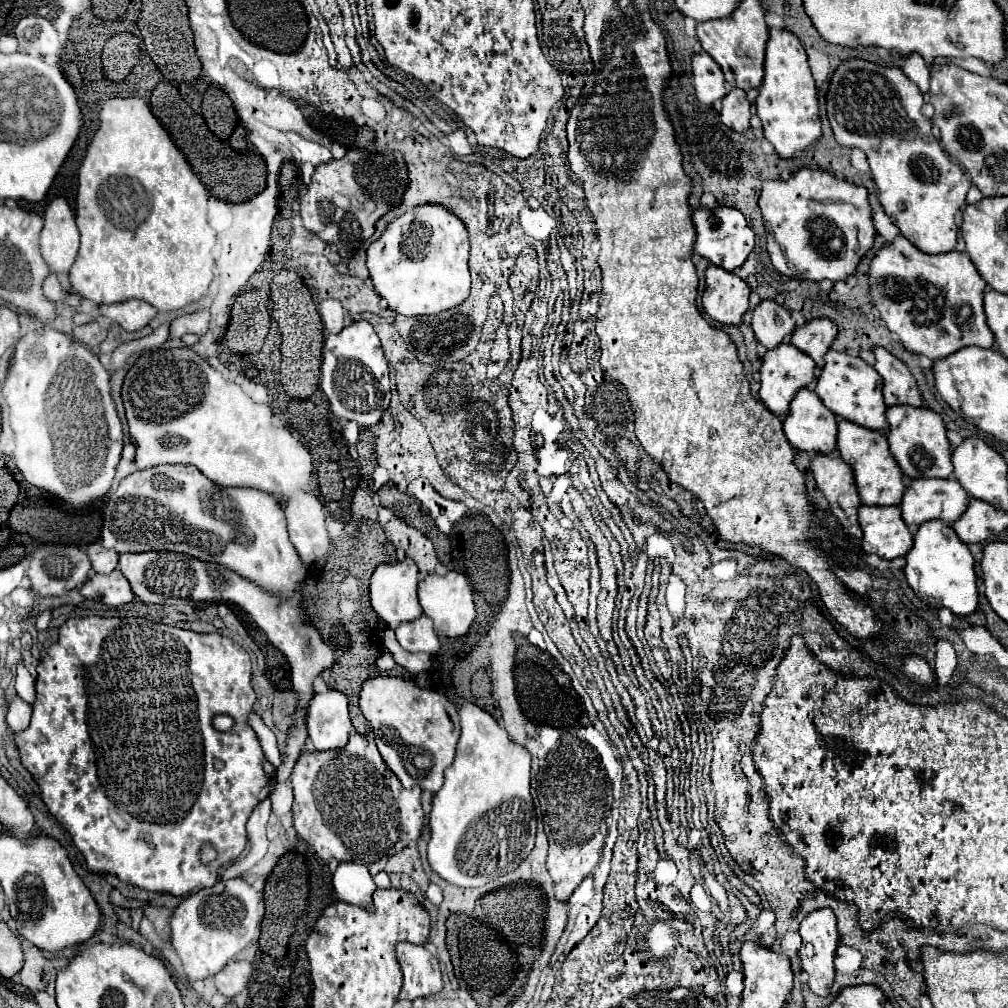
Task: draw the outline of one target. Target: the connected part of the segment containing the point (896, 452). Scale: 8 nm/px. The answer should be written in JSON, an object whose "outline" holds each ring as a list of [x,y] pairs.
{"outline":[[[892,406],[886,412],[890,422],[890,430],[886,434],[890,442],[890,452],[900,464],[902,472],[908,478],[950,478],[954,472],[952,466],[952,450],[946,438],[946,428],[940,418],[930,408],[914,408],[914,406]]]}

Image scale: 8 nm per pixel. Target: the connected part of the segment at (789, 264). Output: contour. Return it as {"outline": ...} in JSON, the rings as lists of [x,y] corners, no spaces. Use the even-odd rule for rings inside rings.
{"outline":[[[802,168],[790,180],[768,180],[760,194],[774,268],[798,280],[842,282],[856,274],[864,254],[874,246],[876,228],[864,186],[838,180],[824,170]]]}

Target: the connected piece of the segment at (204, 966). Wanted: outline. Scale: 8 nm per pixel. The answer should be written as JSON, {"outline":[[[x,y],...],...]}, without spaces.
{"outline":[[[244,878],[216,882],[212,888],[202,888],[190,894],[174,910],[170,920],[172,946],[178,952],[188,978],[208,978],[220,972],[220,966],[234,960],[252,936],[260,930],[264,916],[264,898]]]}

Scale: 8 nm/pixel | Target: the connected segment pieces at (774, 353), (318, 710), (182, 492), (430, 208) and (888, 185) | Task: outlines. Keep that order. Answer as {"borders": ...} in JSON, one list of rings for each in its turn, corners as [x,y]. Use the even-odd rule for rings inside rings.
{"borders":[[[[780,344],[778,348],[768,350],[766,356],[762,358],[762,368],[760,368],[762,386],[758,394],[760,394],[760,400],[768,406],[768,410],[772,410],[774,414],[786,416],[790,412],[790,402],[794,394],[814,382],[816,382],[816,362],[792,344]]],[[[338,690],[316,694],[308,706],[306,726],[316,750],[344,748],[352,732],[346,696]]],[[[182,464],[146,468],[126,476],[104,508],[100,544],[120,554],[150,550],[184,552],[204,562],[222,564],[282,598],[290,598],[300,586],[298,582],[306,578],[306,566],[288,540],[286,516],[276,498],[254,488],[222,488],[210,482],[198,468]]],[[[436,204],[416,206],[396,218],[368,248],[368,270],[388,308],[404,316],[440,314],[462,304],[470,294],[468,232],[462,220]]],[[[846,60],[832,76],[826,110],[834,138],[842,146],[862,148],[880,188],[880,204],[890,220],[918,250],[926,254],[952,252],[958,242],[956,212],[964,206],[970,180],[948,158],[922,114],[924,96],[900,68],[884,68],[866,60]]]]}

